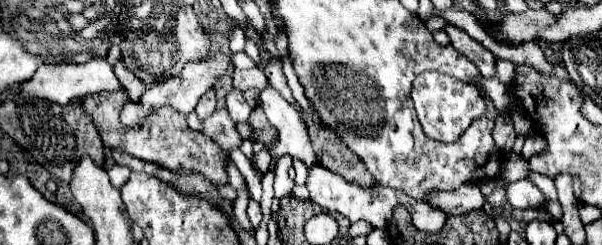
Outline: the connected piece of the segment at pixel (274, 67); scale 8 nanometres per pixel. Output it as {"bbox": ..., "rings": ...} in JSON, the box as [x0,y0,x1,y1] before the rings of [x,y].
{"bbox":[265,59,297,103],"rings":[[[273,59],[265,69],[265,75],[267,75],[267,79],[269,79],[269,83],[283,95],[283,97],[287,97],[287,101],[289,103],[297,103],[295,99],[293,99],[293,95],[291,95],[291,89],[287,87],[287,81],[285,81],[285,77],[283,77],[283,71],[281,71],[281,63],[277,61],[277,59]]]}

